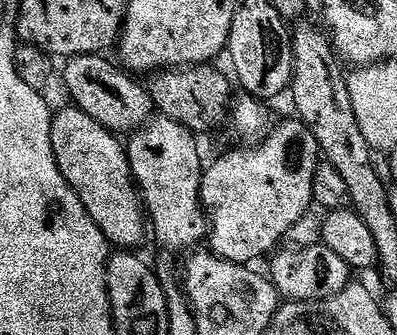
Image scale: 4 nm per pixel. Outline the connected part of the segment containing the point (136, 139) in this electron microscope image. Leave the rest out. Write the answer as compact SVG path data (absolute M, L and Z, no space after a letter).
M161 115L147 121L128 141L130 171L134 174L134 180L140 190L140 197L152 226L152 237L158 240L159 247L166 253L185 254L201 246L198 244L201 241L203 244L208 237L208 218L206 210L202 208L204 160L202 161L202 153L198 150L198 141L199 138L189 129Z

